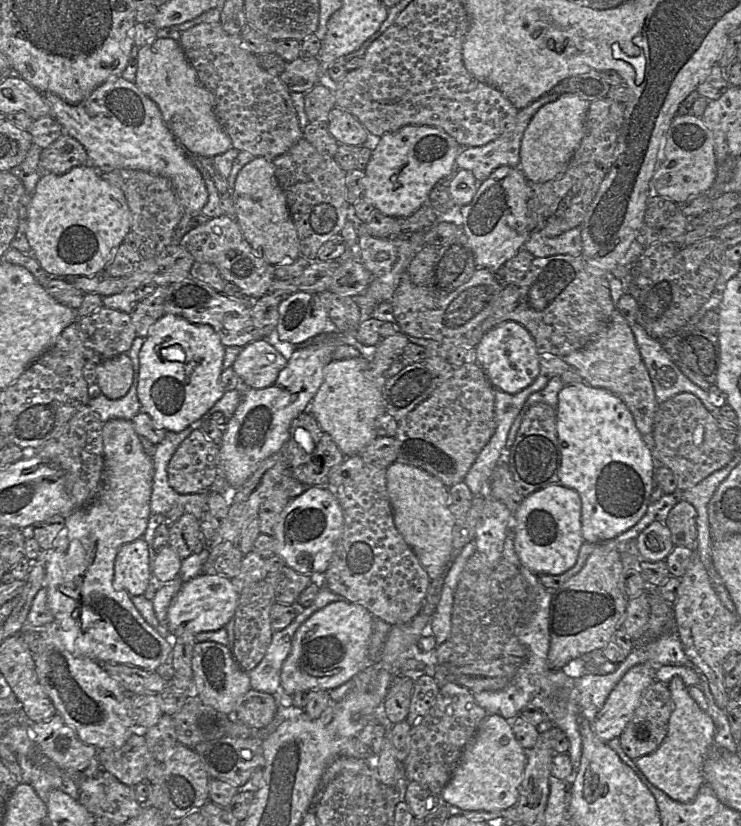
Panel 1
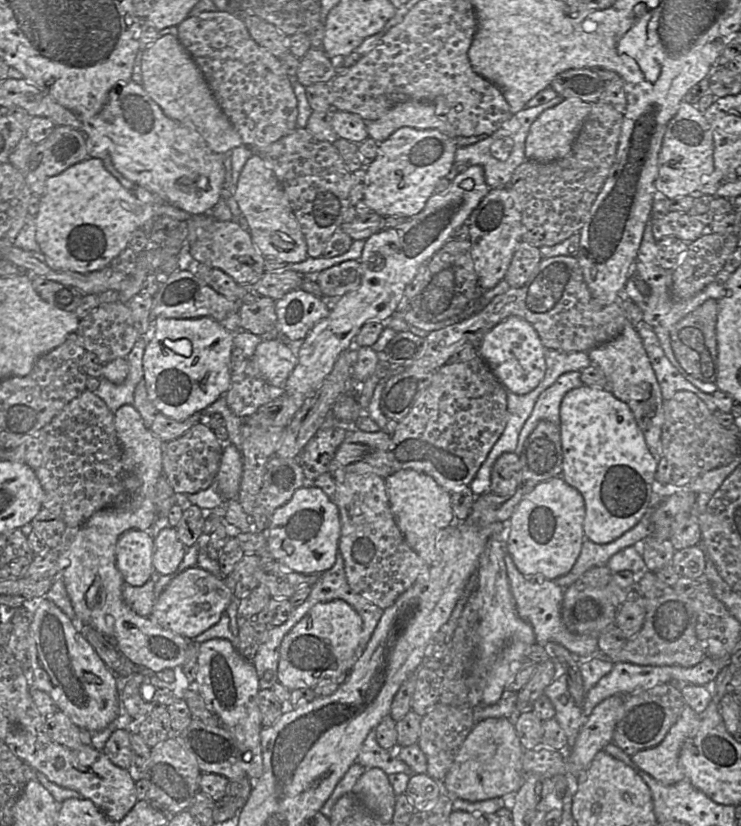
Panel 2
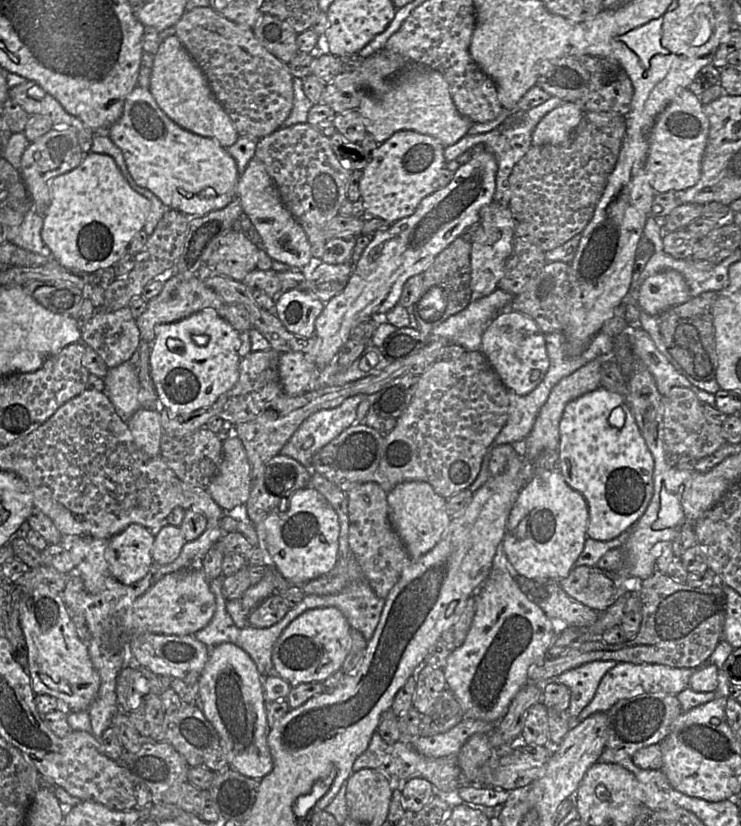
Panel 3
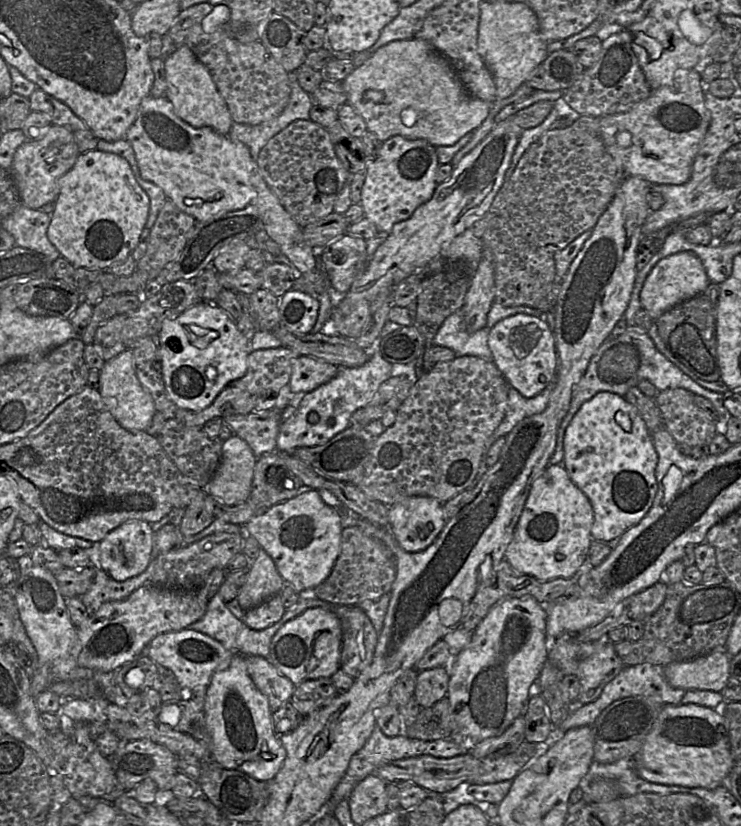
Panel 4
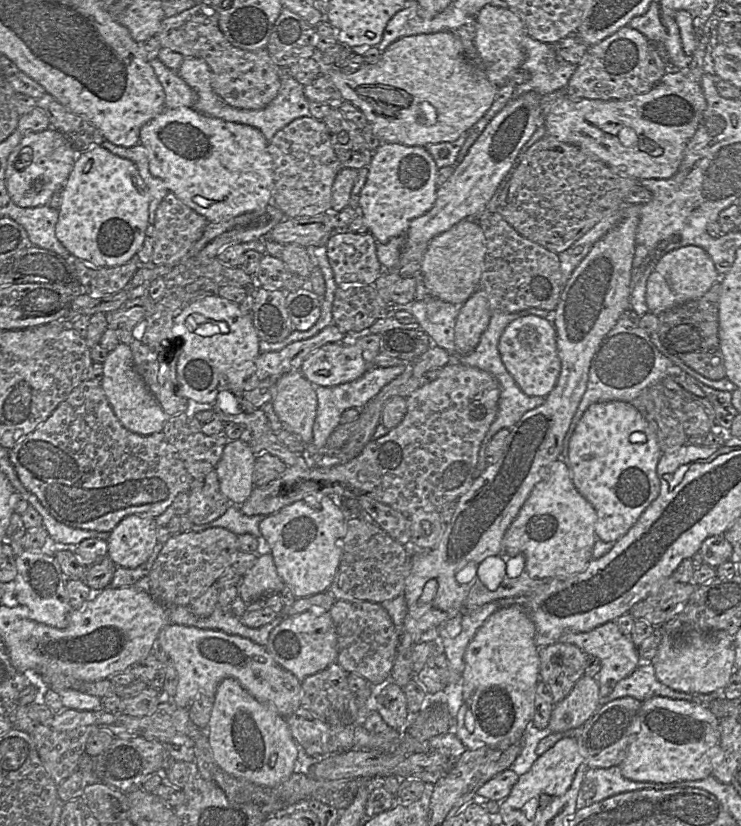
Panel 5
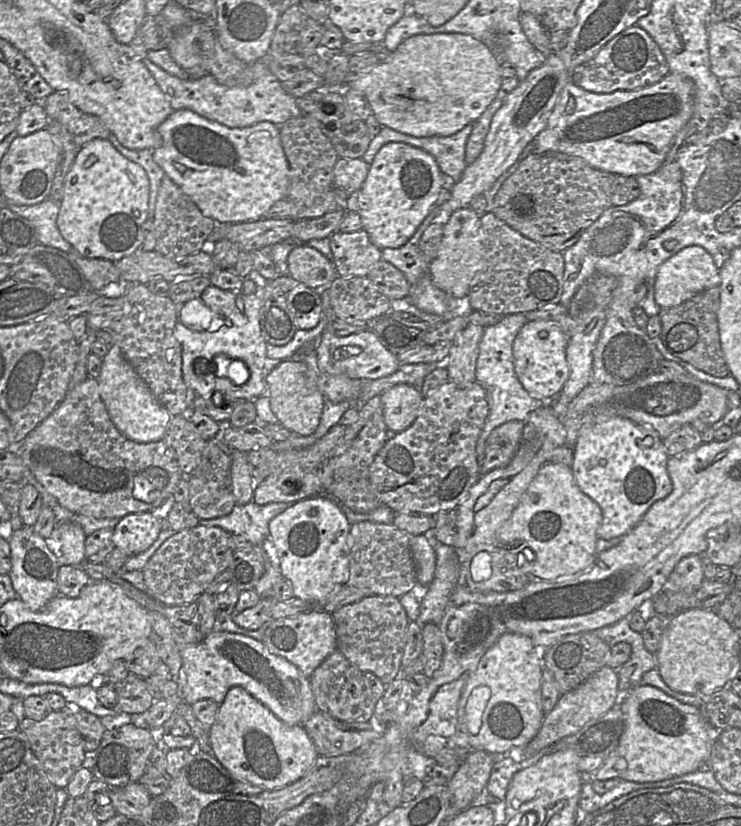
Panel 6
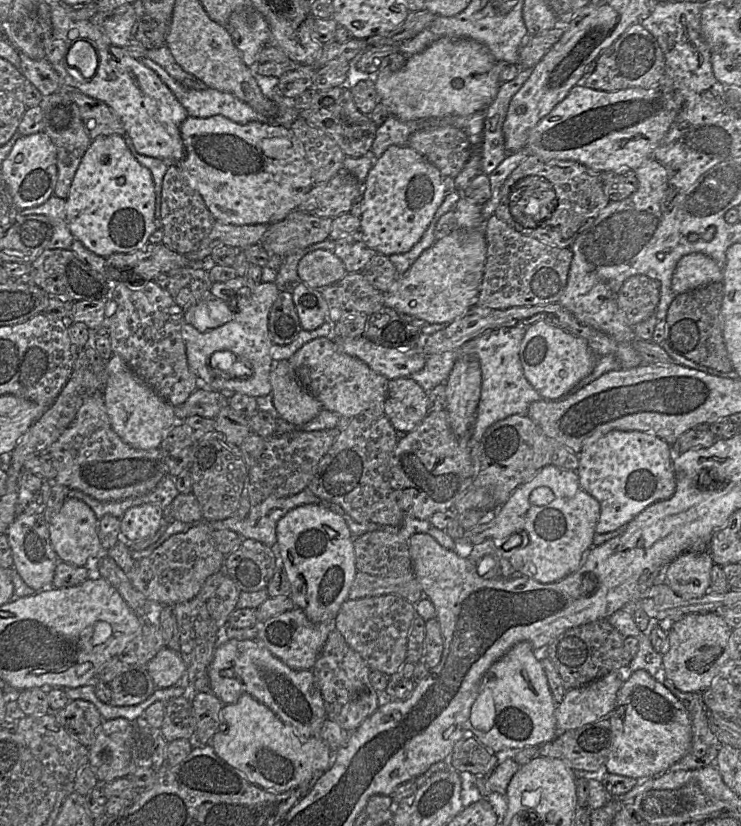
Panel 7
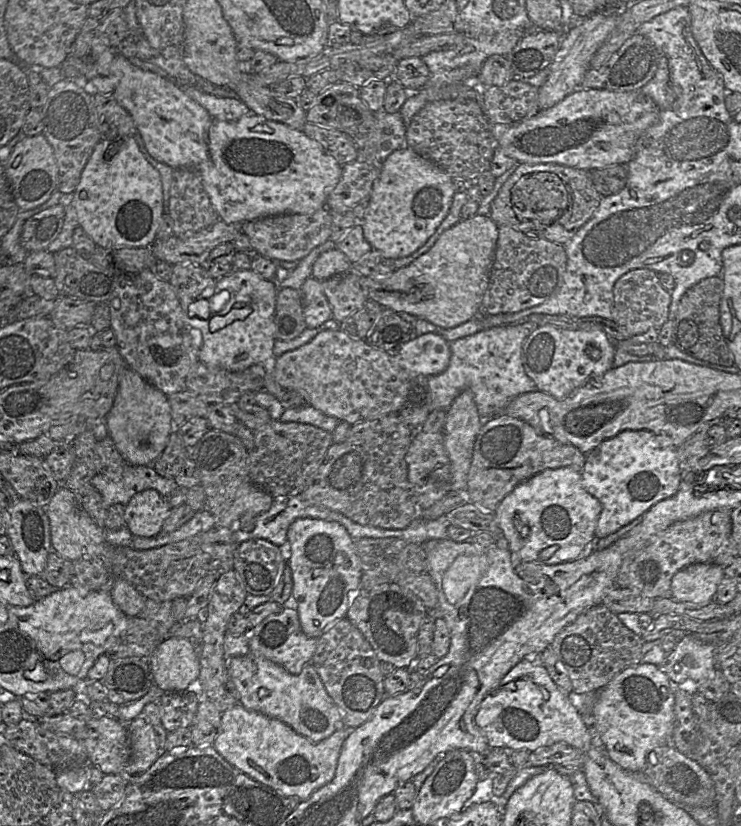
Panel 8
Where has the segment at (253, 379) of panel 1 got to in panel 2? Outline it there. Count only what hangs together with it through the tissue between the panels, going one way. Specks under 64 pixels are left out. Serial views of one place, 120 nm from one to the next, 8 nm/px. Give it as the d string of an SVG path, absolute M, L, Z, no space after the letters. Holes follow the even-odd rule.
M265 338L257 345L250 359L257 365L267 383L283 389L297 364L297 351L302 341Z

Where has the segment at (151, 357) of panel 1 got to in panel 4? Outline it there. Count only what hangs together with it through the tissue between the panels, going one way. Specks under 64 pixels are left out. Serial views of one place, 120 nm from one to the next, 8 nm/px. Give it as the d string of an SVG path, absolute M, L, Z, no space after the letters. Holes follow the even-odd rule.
M201 301L186 309L174 319L166 319L159 331L160 345L156 352L156 360L161 363L161 373L169 398L178 408L200 411L209 406L218 394L226 388L232 381L243 377L247 371L247 359L251 351L251 341L249 341L238 329L237 321L234 321L225 310L215 303ZM201 325L208 329L216 330L218 337L213 339L205 347L195 345L196 334L192 327ZM175 336L181 341L182 347L175 348L171 345L169 338Z

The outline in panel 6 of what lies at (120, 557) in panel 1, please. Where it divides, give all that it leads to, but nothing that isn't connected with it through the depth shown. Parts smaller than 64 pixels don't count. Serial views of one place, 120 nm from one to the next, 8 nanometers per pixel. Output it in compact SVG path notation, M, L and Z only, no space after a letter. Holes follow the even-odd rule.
M151 511L131 513L119 519L113 528L113 543L115 548L122 550L127 556L137 555L147 550L161 531L161 520L154 517Z

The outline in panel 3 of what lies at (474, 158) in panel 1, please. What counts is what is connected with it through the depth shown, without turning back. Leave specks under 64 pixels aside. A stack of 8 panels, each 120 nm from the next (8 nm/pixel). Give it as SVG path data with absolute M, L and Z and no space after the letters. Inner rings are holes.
M552 96L543 104L524 112L522 115L520 115L520 119L512 126L498 126L496 129L488 133L477 135L465 135L455 144L446 146L444 148L445 161L449 163L455 160L458 156L463 154L468 149L474 147L475 145L483 144L485 147L485 151L492 153L497 162L494 201L501 201L507 189L508 178L512 172L513 167L528 152L528 150L532 146L532 133L535 127L547 113L557 108L562 103L563 101L560 98Z

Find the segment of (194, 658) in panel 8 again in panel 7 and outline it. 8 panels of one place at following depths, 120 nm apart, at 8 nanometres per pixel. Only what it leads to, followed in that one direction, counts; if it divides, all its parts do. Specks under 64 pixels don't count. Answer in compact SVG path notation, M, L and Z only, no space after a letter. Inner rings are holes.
M166 646L159 650L146 667L156 689L176 686L187 671L186 664L180 652Z

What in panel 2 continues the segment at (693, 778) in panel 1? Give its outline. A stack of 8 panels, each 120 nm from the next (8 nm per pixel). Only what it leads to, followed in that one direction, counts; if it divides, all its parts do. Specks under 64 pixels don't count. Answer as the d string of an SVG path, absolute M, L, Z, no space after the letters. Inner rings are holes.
M688 705L656 746L643 749L630 756L631 760L644 772L664 785L672 785L685 779L679 756L685 740L697 726L698 714Z

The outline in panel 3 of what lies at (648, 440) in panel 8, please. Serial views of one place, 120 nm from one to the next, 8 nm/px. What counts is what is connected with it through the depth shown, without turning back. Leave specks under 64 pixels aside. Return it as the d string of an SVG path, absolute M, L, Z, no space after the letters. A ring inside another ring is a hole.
M598 388L569 402L560 421L558 452L559 472L567 485L579 492L587 502L589 510L587 537L607 542L631 530L630 528L644 514L653 496L655 462L625 399L604 388ZM618 407L625 413L625 424L621 429L612 428L608 423L611 412Z

